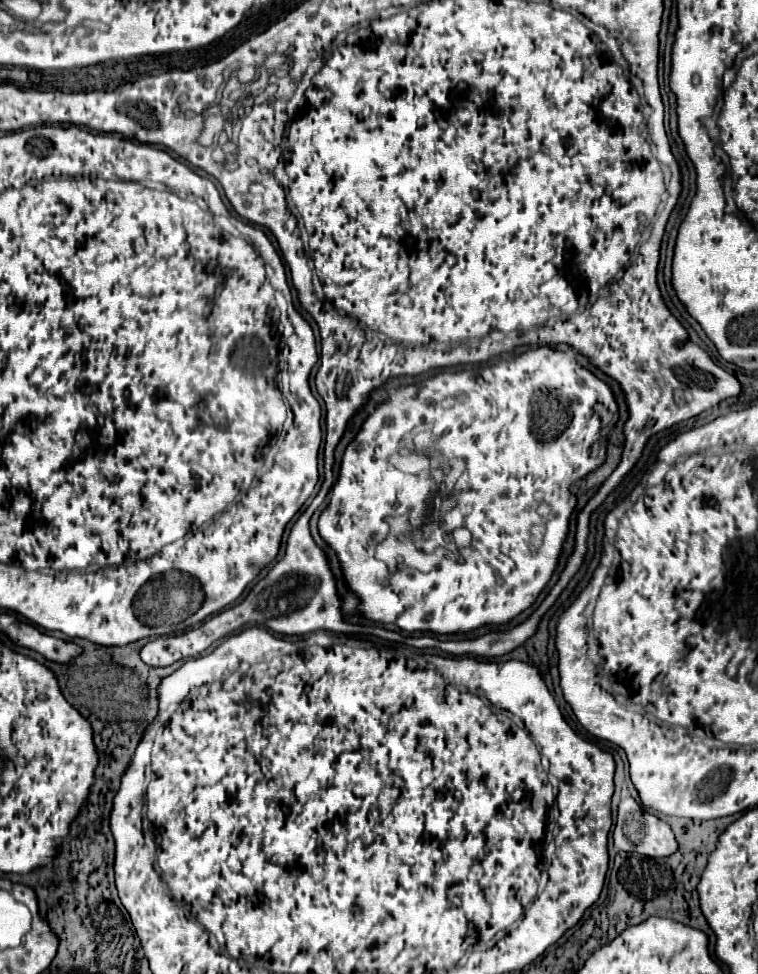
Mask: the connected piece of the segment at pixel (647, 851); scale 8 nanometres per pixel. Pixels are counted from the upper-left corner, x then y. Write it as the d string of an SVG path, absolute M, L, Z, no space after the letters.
M628 796L618 806L614 848L650 858L666 858L678 850L678 842L666 822Z

